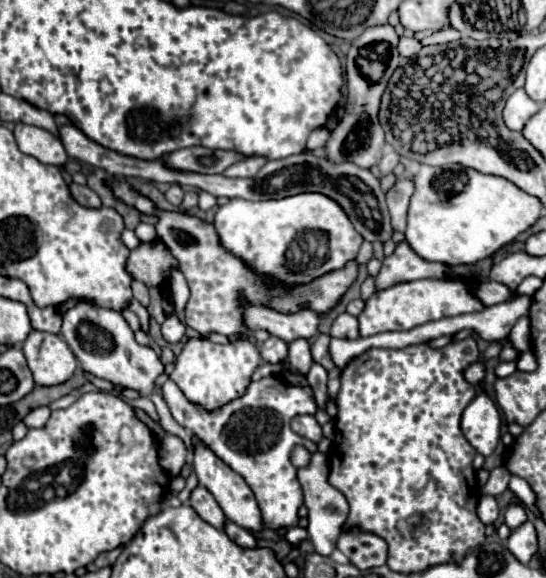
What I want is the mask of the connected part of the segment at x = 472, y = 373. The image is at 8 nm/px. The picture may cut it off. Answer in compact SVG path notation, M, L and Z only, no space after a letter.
M478 361L478 363L472 363L472 365L464 371L464 379L466 379L468 383L472 383L472 385L480 383L482 377L484 377L484 365L482 365L480 361Z

